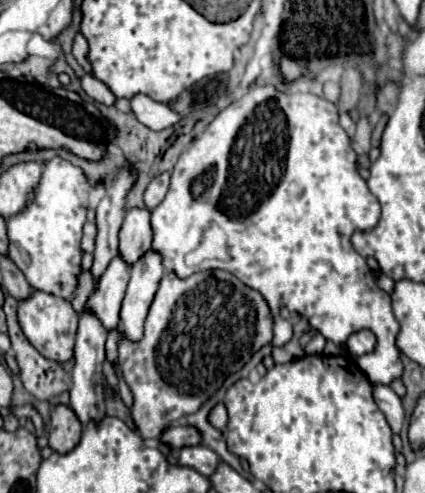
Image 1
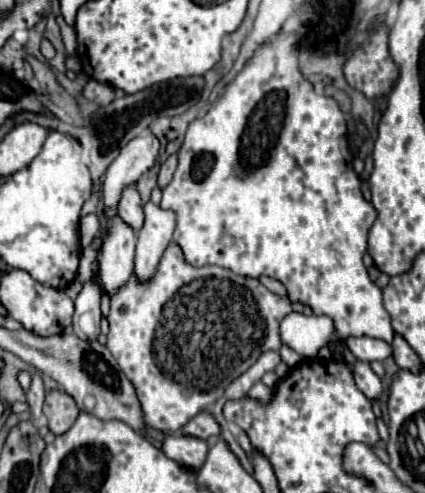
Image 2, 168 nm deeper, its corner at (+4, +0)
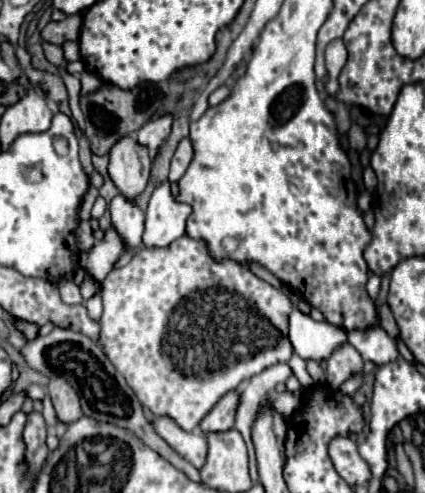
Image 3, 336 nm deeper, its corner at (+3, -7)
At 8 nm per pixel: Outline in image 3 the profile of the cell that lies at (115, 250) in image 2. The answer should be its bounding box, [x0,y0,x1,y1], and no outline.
[111,194,145,250]

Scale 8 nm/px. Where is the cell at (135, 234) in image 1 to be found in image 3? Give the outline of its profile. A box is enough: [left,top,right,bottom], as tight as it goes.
[109,134,151,198]

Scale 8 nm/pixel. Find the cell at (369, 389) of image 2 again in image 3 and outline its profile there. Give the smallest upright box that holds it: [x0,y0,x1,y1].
[327,344,363,388]

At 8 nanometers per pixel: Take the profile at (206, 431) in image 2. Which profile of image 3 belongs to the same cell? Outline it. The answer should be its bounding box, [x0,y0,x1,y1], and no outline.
[201,390,241,432]

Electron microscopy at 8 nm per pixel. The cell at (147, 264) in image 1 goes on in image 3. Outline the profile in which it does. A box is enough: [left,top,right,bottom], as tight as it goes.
[143,182,191,248]

